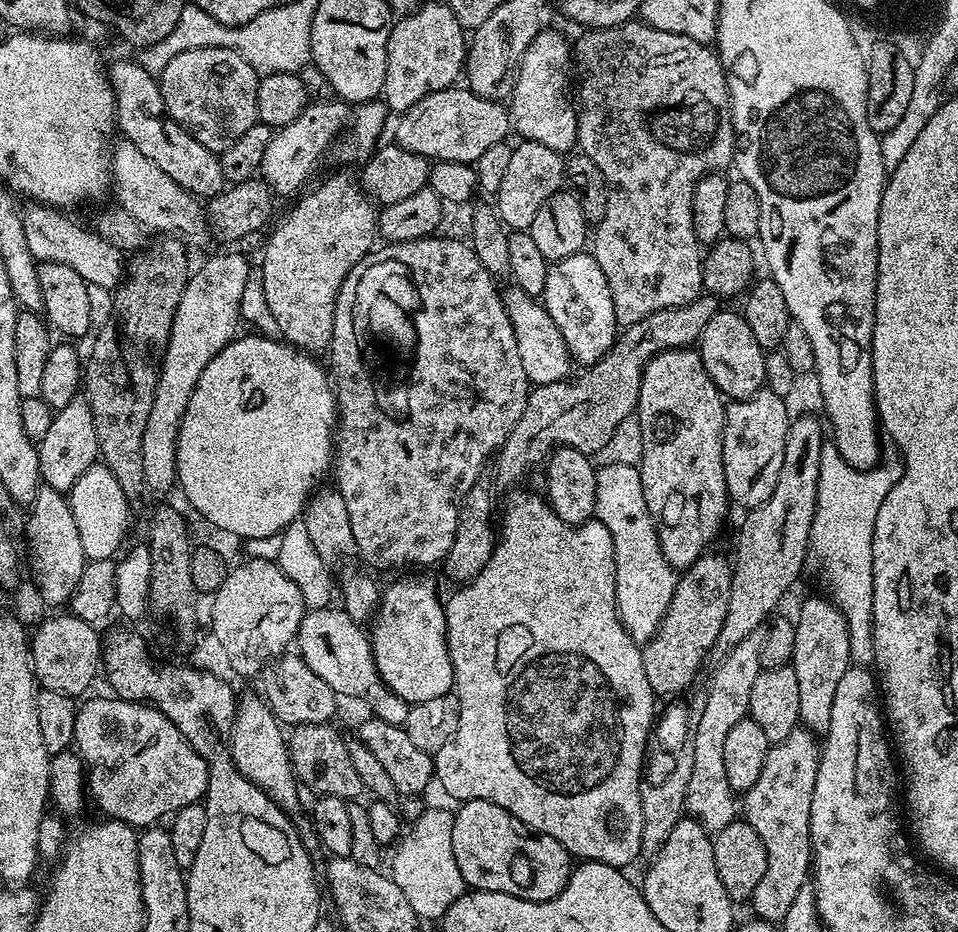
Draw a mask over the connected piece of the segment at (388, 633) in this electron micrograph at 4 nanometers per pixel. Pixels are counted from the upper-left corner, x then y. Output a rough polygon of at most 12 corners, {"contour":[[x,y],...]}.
{"contour":[[430,577],[383,589],[370,639],[409,706],[453,691]]}

